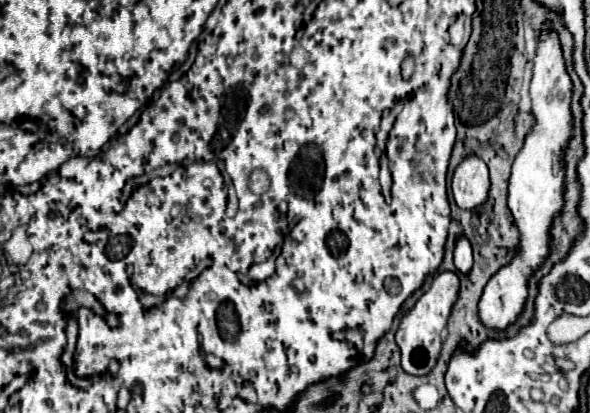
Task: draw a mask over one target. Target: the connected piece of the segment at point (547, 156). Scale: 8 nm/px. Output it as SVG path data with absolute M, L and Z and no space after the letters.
M544 21L532 59L532 77L528 91L532 101L530 113L534 117L534 125L528 131L524 145L512 163L512 177L508 185L508 207L516 219L520 233L530 233L530 237L520 237L516 259L508 263L508 267L500 267L500 271L492 275L482 291L478 315L480 321L490 329L504 331L510 323L516 323L528 299L528 279L542 267L542 263L550 255L552 223L556 217L562 215L564 209L564 151L568 141L572 139L572 89L574 87L566 71L558 33L550 27L550 21Z

